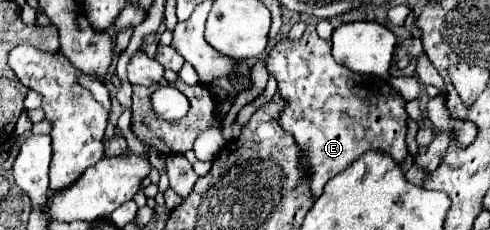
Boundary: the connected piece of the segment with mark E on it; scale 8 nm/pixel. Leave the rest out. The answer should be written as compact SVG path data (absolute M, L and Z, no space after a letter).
M310 23L298 41L278 41L266 55L266 69L268 75L276 79L278 93L284 99L284 107L278 113L276 121L296 139L296 145L302 153L300 167L308 171L308 183L314 197L320 197L324 185L334 175L344 171L352 161L356 161L362 153L370 149L384 149L398 163L402 163L402 159L408 155L404 141L408 131L408 113L404 109L406 99L398 91L392 91L392 87L384 79L372 75L358 75L336 63L330 53L330 41L318 37L316 23Z

